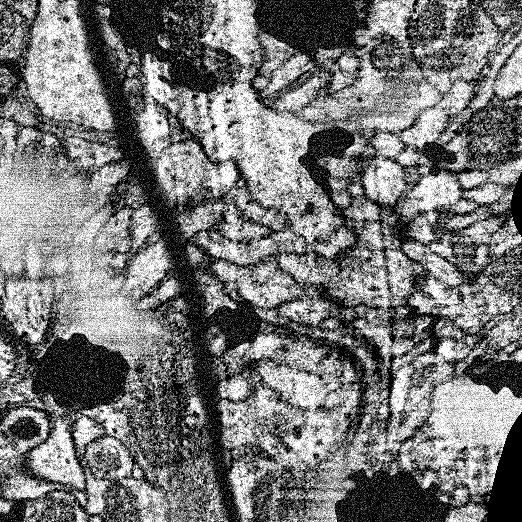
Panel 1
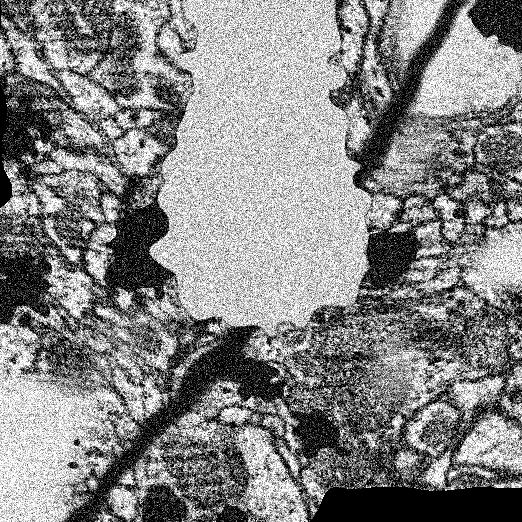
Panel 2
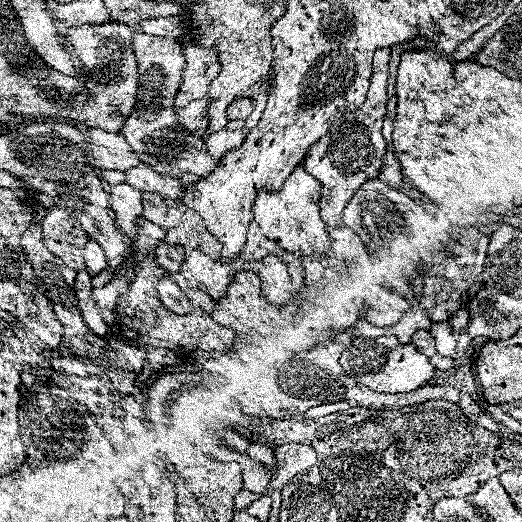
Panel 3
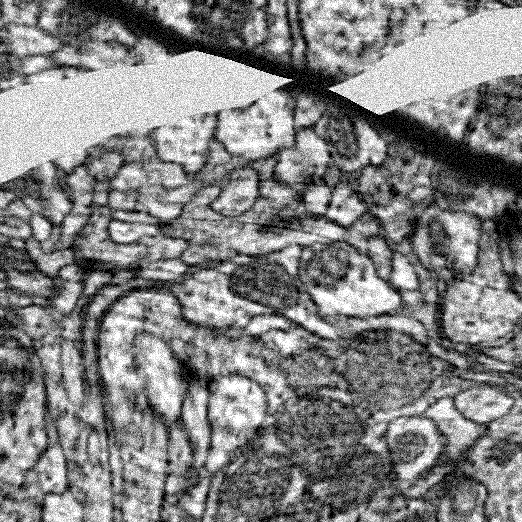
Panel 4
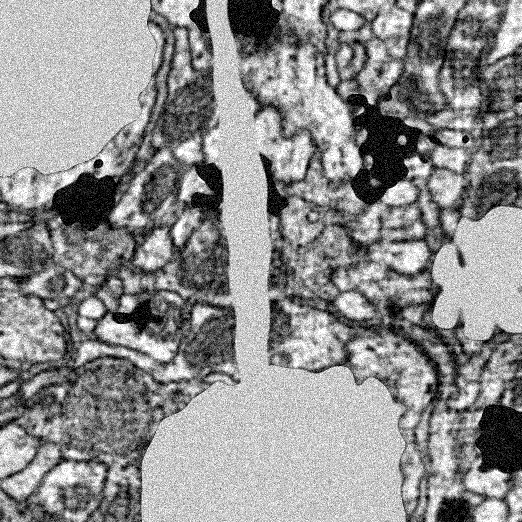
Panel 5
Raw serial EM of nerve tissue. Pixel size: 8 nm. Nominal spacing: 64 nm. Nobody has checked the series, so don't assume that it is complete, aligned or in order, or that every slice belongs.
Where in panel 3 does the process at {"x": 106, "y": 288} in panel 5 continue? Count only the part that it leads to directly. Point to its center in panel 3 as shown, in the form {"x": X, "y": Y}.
{"x": 423, "y": 341}

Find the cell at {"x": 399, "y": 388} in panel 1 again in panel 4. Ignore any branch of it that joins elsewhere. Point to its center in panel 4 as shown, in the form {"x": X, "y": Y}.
{"x": 70, "y": 365}

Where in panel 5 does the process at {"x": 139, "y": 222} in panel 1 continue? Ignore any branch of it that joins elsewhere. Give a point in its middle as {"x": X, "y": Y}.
{"x": 153, "y": 254}

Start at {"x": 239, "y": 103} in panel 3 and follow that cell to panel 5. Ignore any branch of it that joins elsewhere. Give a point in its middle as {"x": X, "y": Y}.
{"x": 345, "y": 55}

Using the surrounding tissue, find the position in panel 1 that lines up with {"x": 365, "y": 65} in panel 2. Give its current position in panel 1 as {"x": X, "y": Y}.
{"x": 142, "y": 76}

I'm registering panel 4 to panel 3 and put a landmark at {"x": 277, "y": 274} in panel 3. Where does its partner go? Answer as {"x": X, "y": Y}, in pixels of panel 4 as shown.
{"x": 241, "y": 187}

